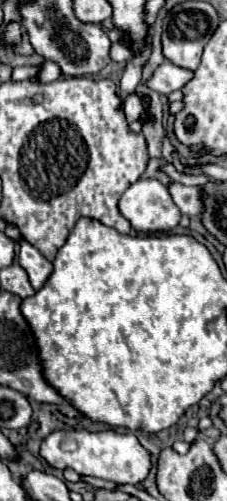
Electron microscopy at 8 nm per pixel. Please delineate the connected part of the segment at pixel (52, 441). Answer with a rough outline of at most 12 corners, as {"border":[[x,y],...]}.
{"border":[[53,431],[53,469],[139,483],[151,469],[135,435]]}

